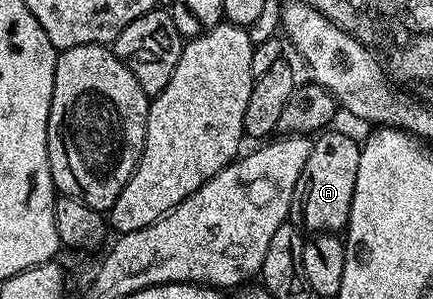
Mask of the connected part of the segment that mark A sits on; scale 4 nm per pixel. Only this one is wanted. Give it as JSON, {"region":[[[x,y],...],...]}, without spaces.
{"region":[[[325,130],[313,140],[311,154],[307,154],[307,166],[299,174],[293,201],[289,207],[292,223],[306,233],[340,233],[348,225],[351,214],[351,198],[355,194],[355,174],[359,171],[361,144],[353,141],[345,132]]]}

